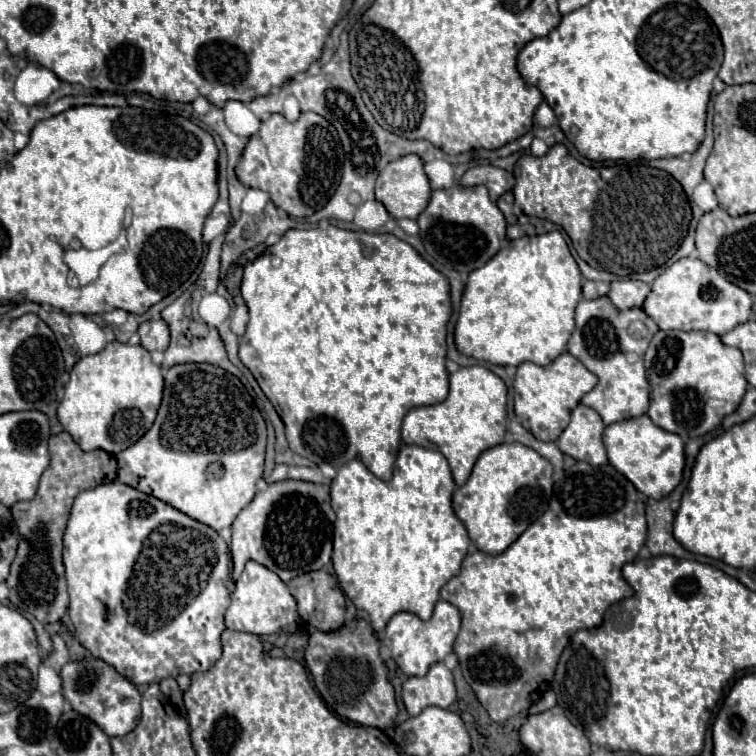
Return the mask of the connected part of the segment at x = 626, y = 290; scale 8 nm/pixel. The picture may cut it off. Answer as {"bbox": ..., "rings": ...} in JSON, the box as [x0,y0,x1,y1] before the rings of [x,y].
{"bbox":[609,280,651,310],"rings":[[[615,280],[615,282],[611,282],[609,298],[619,310],[641,308],[649,292],[651,292],[651,288],[645,282],[639,282],[639,280]]]}

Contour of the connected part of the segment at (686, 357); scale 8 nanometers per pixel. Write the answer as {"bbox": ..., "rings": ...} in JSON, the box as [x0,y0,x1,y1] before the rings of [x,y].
{"bbox":[645,330,749,440],"rings":[[[659,330],[645,352],[645,368],[651,384],[651,406],[647,416],[653,424],[683,440],[719,428],[723,418],[739,408],[749,386],[741,350],[725,346],[713,332]]]}

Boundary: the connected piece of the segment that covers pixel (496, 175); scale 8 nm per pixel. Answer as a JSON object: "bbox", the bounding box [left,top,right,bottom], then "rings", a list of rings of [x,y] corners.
{"bbox":[461,166,513,202],"rings":[[[473,166],[469,168],[461,182],[461,186],[477,186],[483,184],[489,190],[489,196],[493,202],[497,202],[497,198],[505,192],[509,192],[513,188],[513,178],[509,176],[507,170],[497,168],[497,166]]]}

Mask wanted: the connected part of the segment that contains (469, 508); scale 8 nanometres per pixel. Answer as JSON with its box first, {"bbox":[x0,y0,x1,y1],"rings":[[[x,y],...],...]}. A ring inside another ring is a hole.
{"bbox":[453,442,553,554],"rings":[[[519,442],[485,450],[465,486],[453,494],[455,514],[467,526],[473,544],[487,554],[505,552],[545,510],[553,492],[553,466],[533,448]]]}

